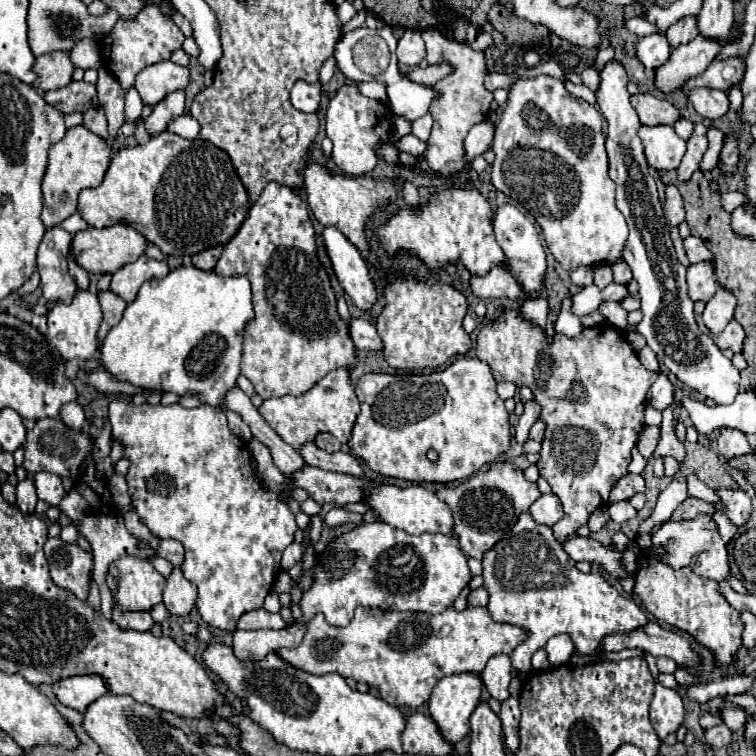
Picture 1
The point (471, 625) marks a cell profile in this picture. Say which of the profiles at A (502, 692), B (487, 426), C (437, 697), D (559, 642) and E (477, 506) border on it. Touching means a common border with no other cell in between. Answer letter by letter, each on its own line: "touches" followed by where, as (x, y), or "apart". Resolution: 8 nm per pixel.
A: touches (491, 657)
B: apart
C: touches (448, 675)
D: apart
E: apart

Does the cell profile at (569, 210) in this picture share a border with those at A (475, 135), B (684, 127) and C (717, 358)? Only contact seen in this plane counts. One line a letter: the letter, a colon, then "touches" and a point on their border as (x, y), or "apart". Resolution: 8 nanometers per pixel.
A: touches (493, 135)
B: apart
C: touches (614, 197)

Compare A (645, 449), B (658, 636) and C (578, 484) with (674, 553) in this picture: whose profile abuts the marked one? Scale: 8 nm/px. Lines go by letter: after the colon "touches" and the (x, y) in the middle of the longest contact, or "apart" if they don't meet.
A: apart
B: apart
C: apart

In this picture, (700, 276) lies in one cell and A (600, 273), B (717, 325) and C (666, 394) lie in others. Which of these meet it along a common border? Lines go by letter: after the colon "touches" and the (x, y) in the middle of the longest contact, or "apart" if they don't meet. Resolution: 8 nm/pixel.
A: apart
B: touches (712, 295)
C: apart

